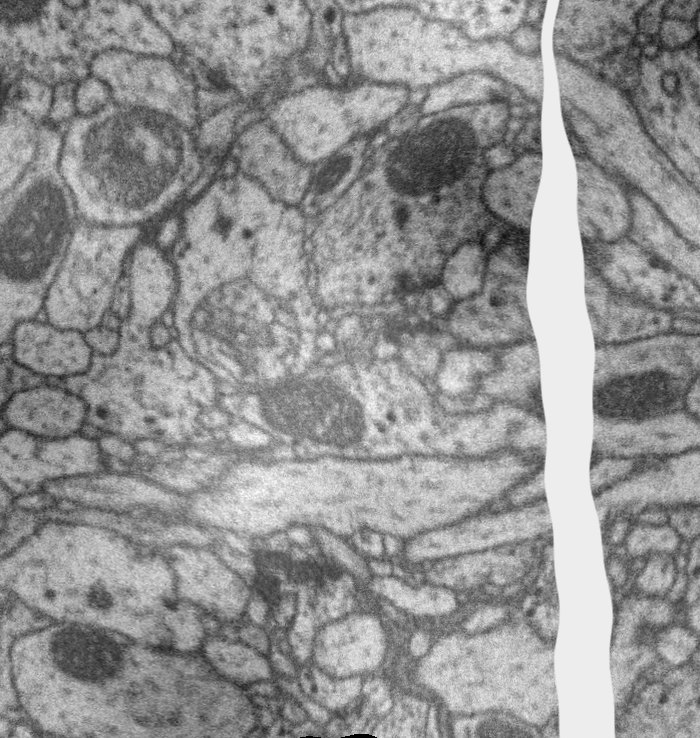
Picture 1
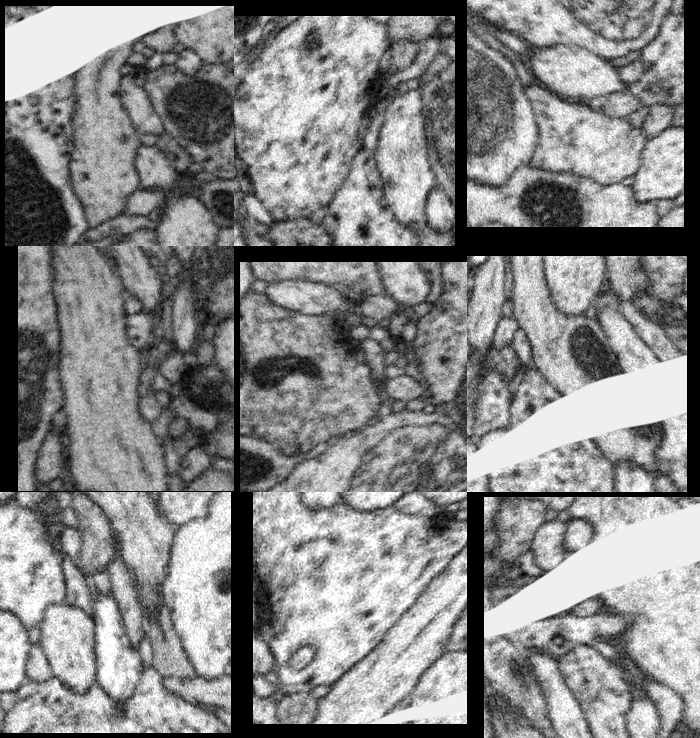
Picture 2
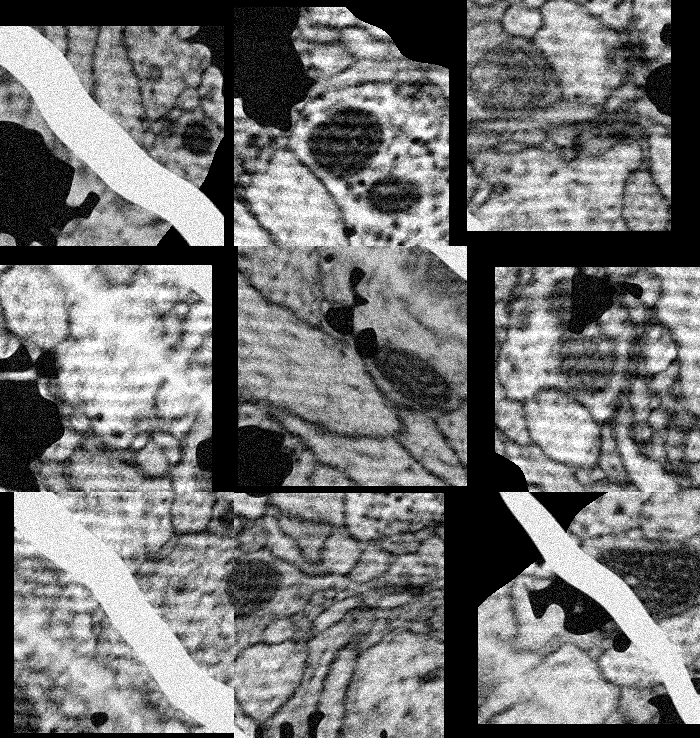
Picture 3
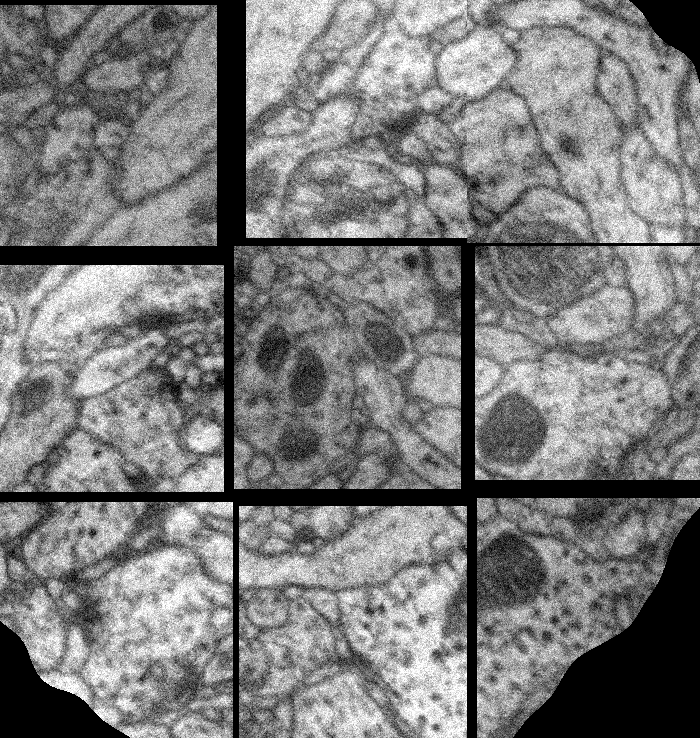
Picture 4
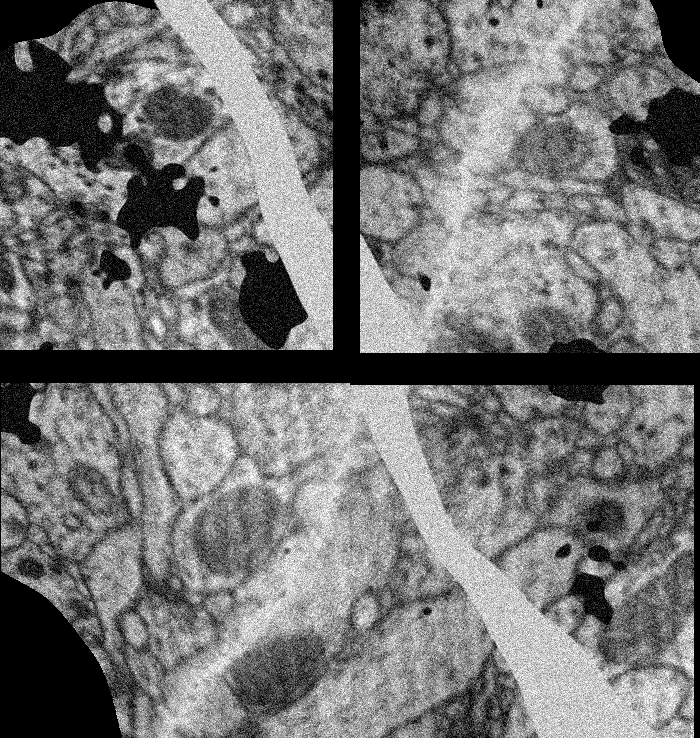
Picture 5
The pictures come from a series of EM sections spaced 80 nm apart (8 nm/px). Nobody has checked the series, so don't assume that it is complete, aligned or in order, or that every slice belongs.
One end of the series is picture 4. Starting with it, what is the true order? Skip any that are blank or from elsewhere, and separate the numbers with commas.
4, 2, 1, 3, 5

